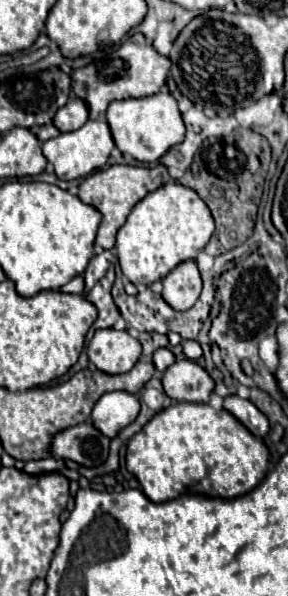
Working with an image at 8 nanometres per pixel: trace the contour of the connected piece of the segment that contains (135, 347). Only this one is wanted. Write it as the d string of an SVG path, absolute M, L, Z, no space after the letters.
M99 329L95 331L89 347L89 361L103 373L121 375L127 373L141 357L141 343L127 331Z

